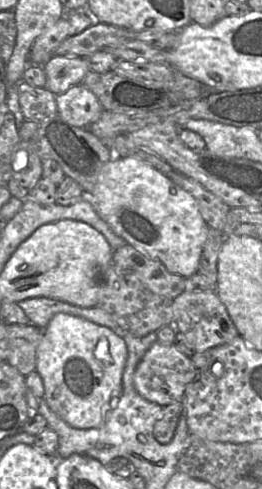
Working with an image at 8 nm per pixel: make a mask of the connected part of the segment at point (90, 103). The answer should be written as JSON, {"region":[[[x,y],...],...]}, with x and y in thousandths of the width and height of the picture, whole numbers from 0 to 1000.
{"region":[[[313,172],[271,176],[244,190],[214,194],[214,215],[218,233],[302,262],[336,262],[393,229],[366,194]]]}

